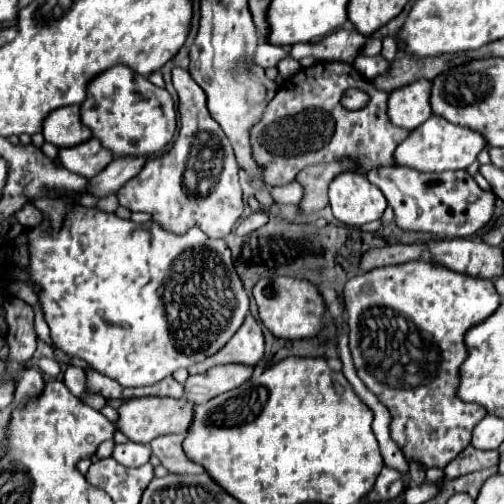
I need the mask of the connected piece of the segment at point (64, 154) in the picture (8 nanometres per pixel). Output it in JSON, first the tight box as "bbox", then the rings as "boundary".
{"bbox":[57,138,113,178],"boundary":[[[89,138],[83,144],[71,148],[59,148],[57,160],[67,170],[83,178],[93,178],[109,164],[109,160],[113,160],[113,154],[105,152],[105,148],[101,148],[101,142],[97,138]]]}

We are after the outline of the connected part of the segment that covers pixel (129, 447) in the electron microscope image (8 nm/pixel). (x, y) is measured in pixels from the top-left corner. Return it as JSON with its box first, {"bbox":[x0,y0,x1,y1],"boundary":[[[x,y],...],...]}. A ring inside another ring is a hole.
{"bbox":[111,442,151,466],"boundary":[[[125,442],[125,444],[115,444],[111,456],[125,466],[143,466],[151,458],[151,448],[137,442]]]}

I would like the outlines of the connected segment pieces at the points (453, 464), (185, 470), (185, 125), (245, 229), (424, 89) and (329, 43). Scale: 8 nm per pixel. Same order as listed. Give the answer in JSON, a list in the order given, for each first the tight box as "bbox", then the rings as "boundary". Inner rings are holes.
[{"bbox":[445,448,499,480],"boundary":[[[465,448],[455,460],[451,460],[445,466],[445,478],[453,480],[457,476],[477,472],[483,468],[499,466],[499,452],[497,450],[477,450],[477,448]]]},{"bbox":[151,434,205,474],"boundary":[[[183,434],[159,436],[157,440],[151,442],[153,454],[173,474],[203,474],[205,468],[185,456],[185,452],[183,452],[183,440],[185,440]]]},{"bbox":[117,68,245,238],"boundary":[[[181,68],[173,70],[173,86],[179,94],[179,116],[181,116],[179,138],[175,140],[169,152],[147,160],[141,172],[133,180],[129,180],[129,184],[125,184],[121,192],[117,192],[119,204],[131,212],[151,214],[151,220],[155,224],[173,234],[185,234],[189,228],[199,226],[209,238],[225,238],[241,220],[245,210],[243,190],[237,176],[239,166],[233,156],[231,142],[225,136],[225,132],[221,132],[221,126],[213,120],[213,116],[209,116],[209,110],[205,108],[205,92],[201,92],[201,86],[189,76],[187,70]]]},{"bbox":[237,212,269,236],"boundary":[[[255,212],[255,214],[251,214],[251,216],[247,216],[245,220],[239,222],[239,226],[237,226],[237,234],[239,234],[239,236],[247,236],[249,232],[253,232],[253,230],[265,226],[267,222],[269,222],[269,216],[267,216],[267,214],[263,214],[263,212]]]},{"bbox":[387,78,433,130],"boundary":[[[423,78],[407,84],[405,88],[393,90],[387,100],[387,116],[391,124],[405,130],[421,126],[433,114],[429,108],[429,92],[431,82]]]},{"bbox":[291,30,367,64],"boundary":[[[335,30],[321,40],[313,40],[313,44],[295,44],[291,56],[301,60],[305,56],[313,56],[319,62],[347,62],[351,64],[363,50],[367,38],[357,30]]]}]

